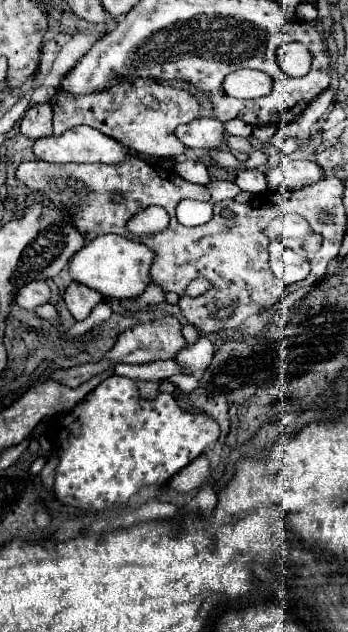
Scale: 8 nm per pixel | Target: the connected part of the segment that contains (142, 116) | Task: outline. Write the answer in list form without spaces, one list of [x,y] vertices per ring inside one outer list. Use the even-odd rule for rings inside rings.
[[[120,79],[108,91],[82,97],[58,91],[58,101],[52,105],[52,111],[54,135],[62,135],[76,125],[88,125],[140,155],[180,157],[186,147],[174,137],[174,129],[196,119],[200,105],[188,91],[168,87],[166,83],[148,79]]]

